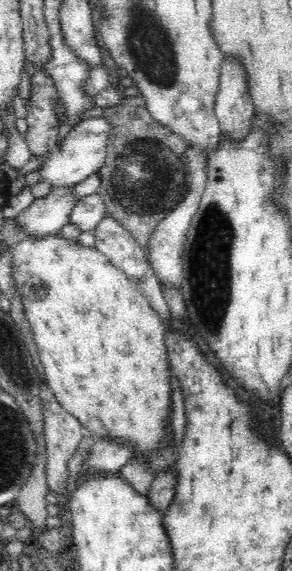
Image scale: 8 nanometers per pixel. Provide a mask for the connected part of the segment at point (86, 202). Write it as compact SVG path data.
M96 192L76 202L76 205L72 208L69 223L79 227L80 232L93 232L100 220L106 216L104 200Z

